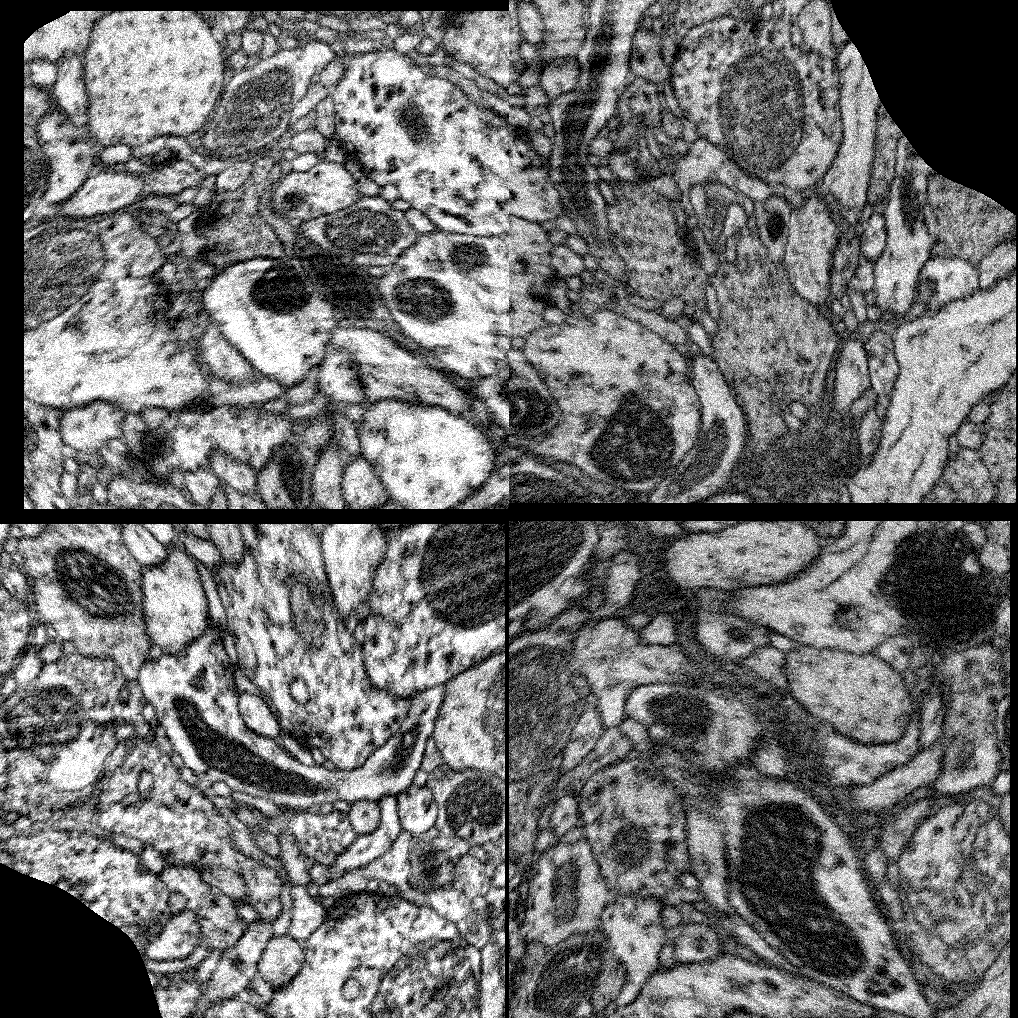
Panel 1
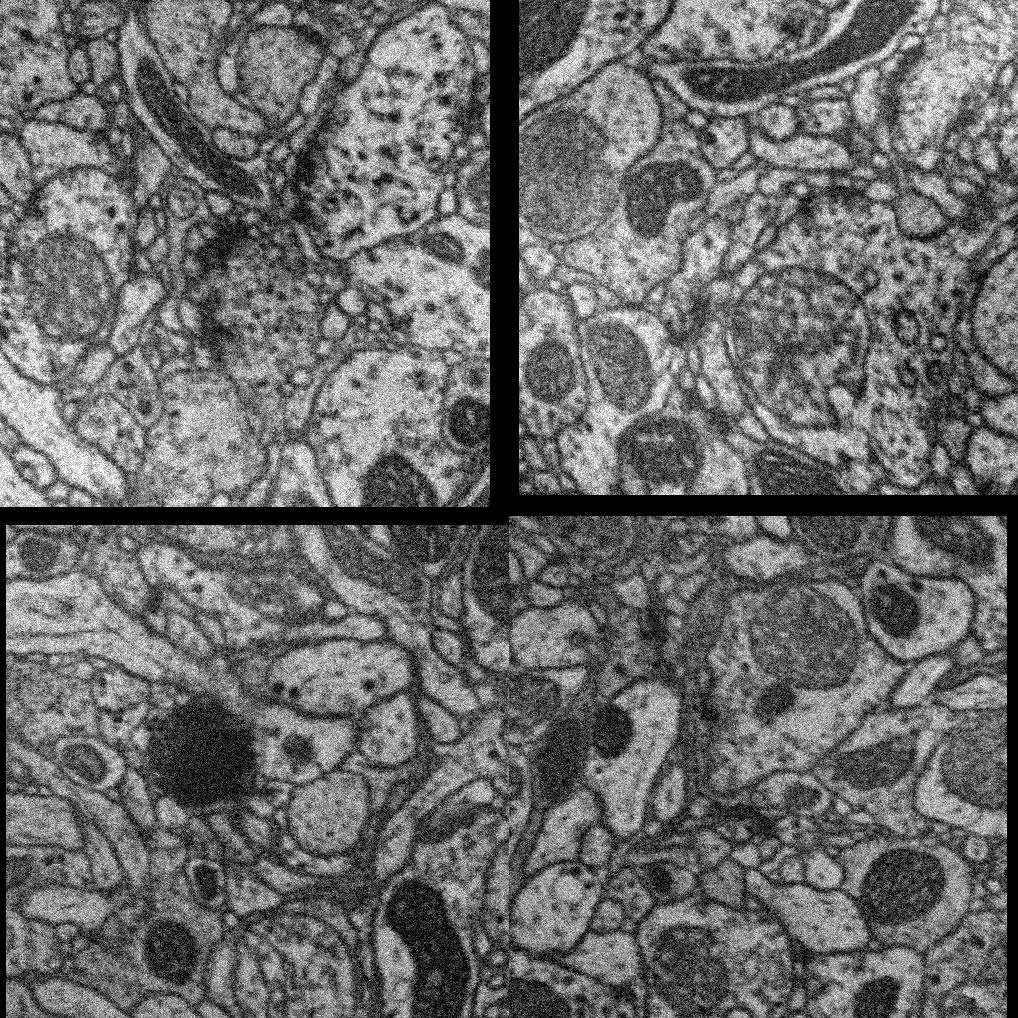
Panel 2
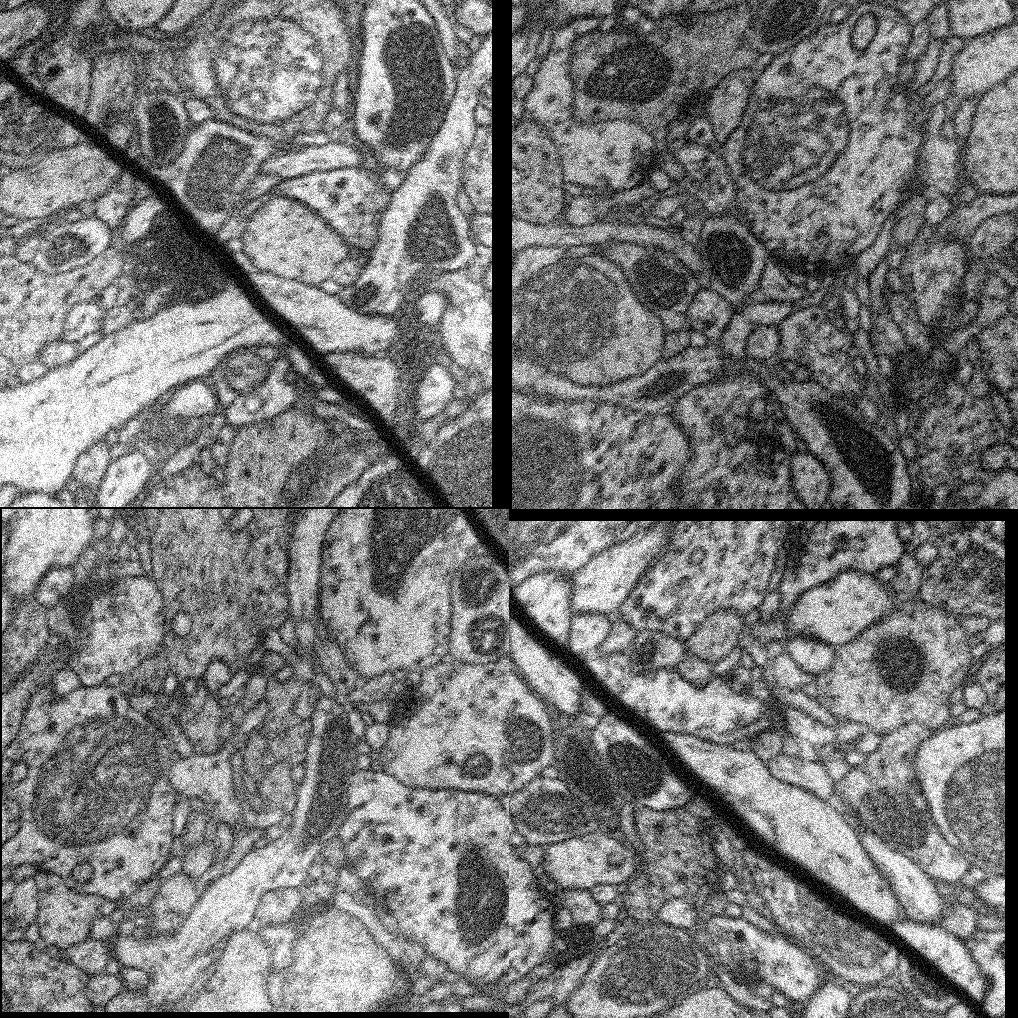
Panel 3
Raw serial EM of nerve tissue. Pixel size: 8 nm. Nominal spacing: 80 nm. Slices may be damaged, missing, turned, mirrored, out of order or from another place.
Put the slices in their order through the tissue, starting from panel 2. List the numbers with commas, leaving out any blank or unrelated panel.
2, 1, 3

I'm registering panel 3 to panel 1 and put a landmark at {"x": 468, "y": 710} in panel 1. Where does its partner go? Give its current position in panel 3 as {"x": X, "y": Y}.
{"x": 618, "y": 356}

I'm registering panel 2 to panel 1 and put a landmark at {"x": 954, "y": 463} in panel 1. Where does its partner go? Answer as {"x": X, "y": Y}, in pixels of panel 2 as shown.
{"x": 122, "y": 683}

